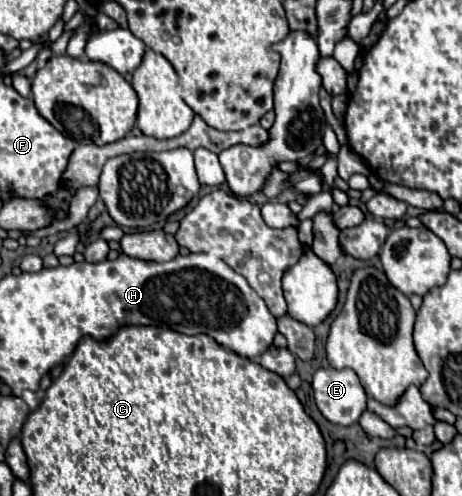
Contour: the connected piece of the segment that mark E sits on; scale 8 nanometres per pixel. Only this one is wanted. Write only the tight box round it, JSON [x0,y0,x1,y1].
[311,368,365,426]

